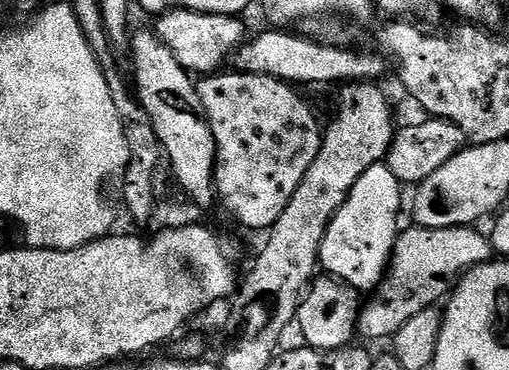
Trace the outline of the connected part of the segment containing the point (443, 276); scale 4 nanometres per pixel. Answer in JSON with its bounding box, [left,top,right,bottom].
[358,224,491,339]

